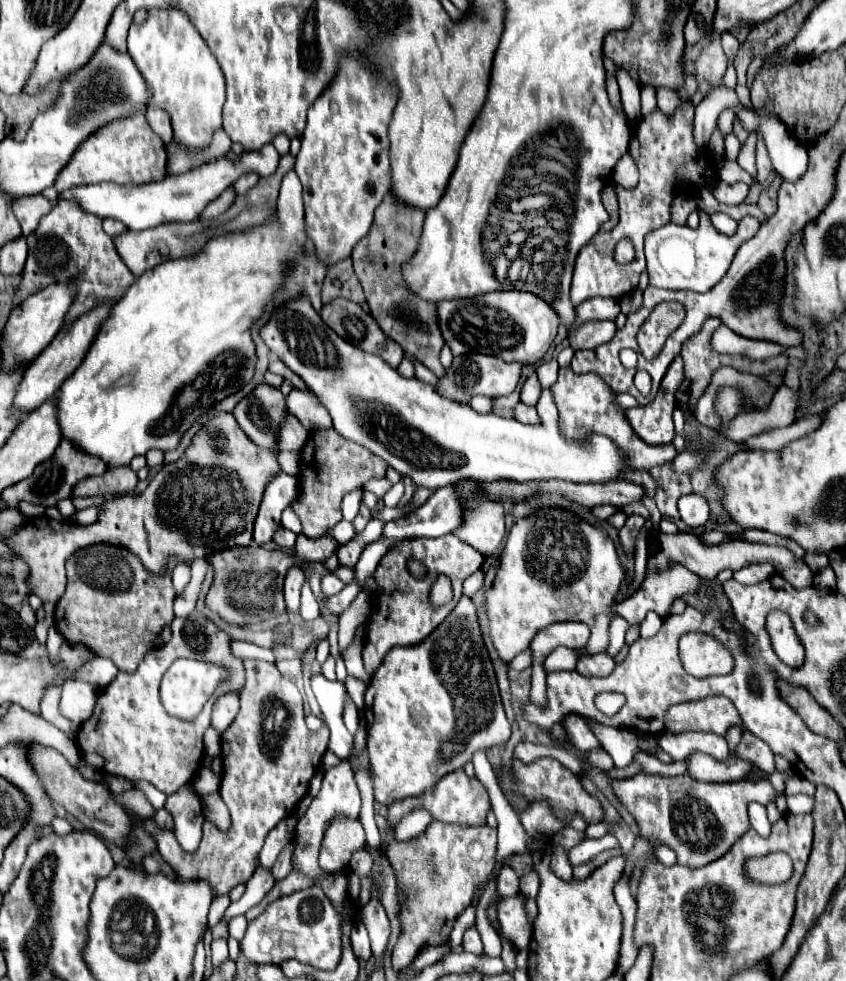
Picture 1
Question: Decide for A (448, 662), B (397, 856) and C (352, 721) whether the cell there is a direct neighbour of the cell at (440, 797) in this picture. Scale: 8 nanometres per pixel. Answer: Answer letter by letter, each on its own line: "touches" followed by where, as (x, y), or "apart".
A: touches (427, 792)
B: touches (459, 823)
C: apart

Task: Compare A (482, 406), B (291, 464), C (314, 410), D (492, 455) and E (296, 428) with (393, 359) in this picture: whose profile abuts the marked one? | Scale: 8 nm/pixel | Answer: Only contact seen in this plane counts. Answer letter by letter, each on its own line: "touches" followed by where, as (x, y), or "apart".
A: apart
B: apart
C: apart
D: touches (353, 344)
E: apart

